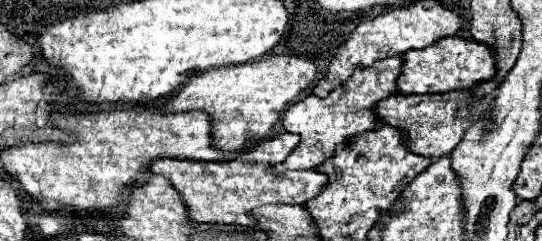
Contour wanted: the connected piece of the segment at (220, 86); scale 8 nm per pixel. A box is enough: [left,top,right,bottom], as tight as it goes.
[166,56,316,152]

